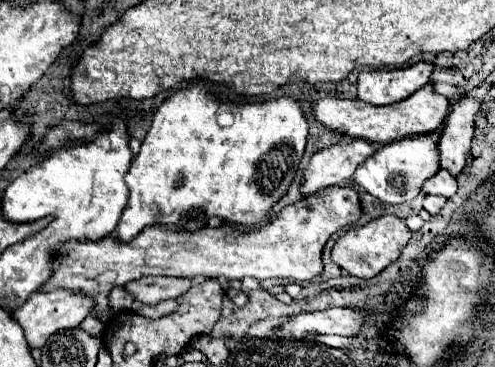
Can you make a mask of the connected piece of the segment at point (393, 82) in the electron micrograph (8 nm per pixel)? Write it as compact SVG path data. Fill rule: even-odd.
M419 61L405 69L393 71L361 71L359 73L359 99L371 105L391 105L407 99L417 89L429 83L433 63Z

